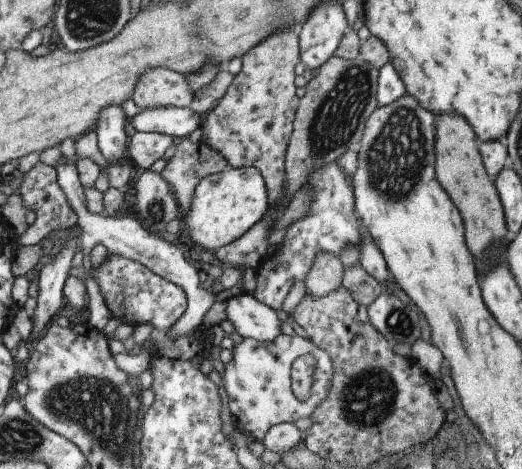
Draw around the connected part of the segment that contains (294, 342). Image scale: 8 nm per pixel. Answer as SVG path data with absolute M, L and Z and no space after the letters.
M278 334L272 341L260 341L250 338L242 338L239 344L232 347L230 351L231 360L223 365L222 385L224 393L228 395L228 407L232 417L232 424L242 434L246 435L250 440L261 441L266 430L272 425L279 423L293 423L298 417L306 417L314 411L314 407L318 405L318 397L310 397L306 399L298 399L292 389L290 389L290 370L292 362L298 357L312 357L320 363L328 363L328 354L326 351L320 351L318 347L314 347L306 338L294 335Z

